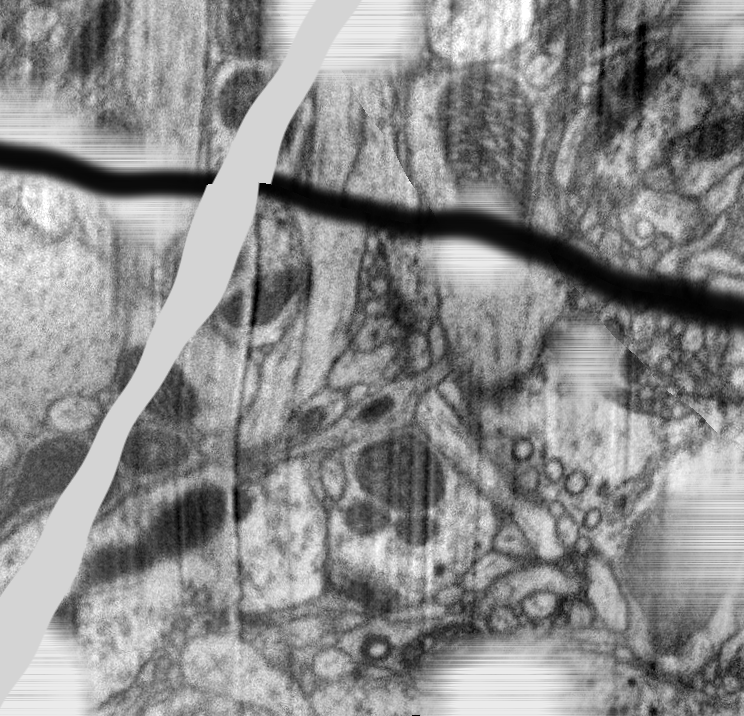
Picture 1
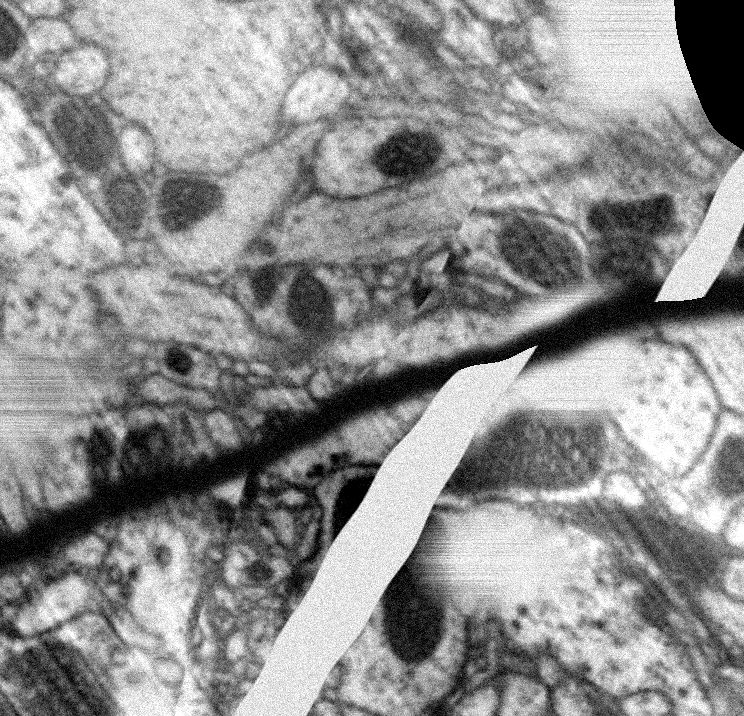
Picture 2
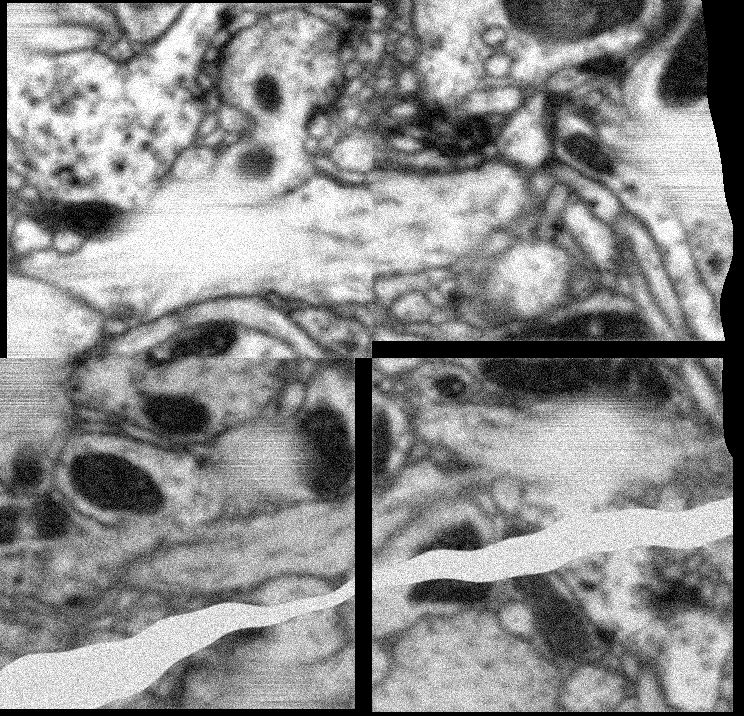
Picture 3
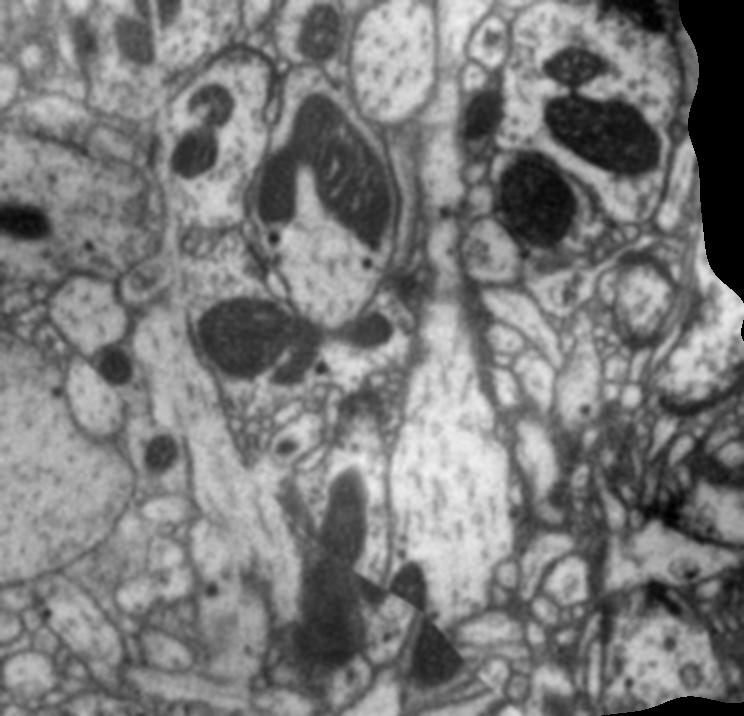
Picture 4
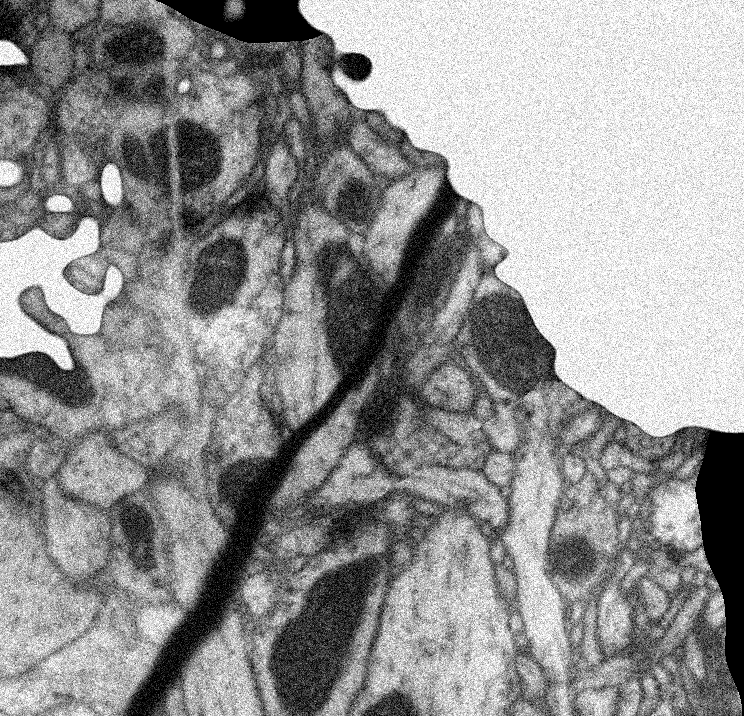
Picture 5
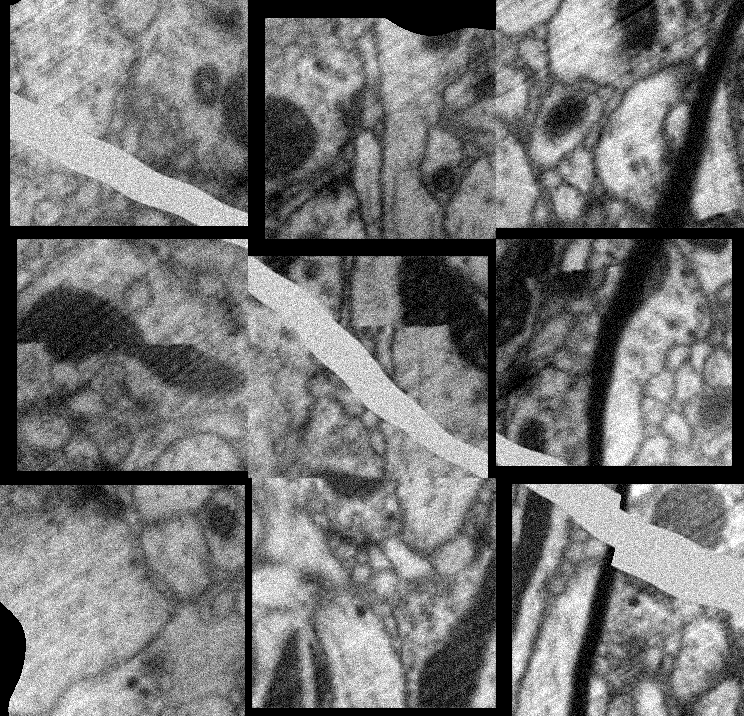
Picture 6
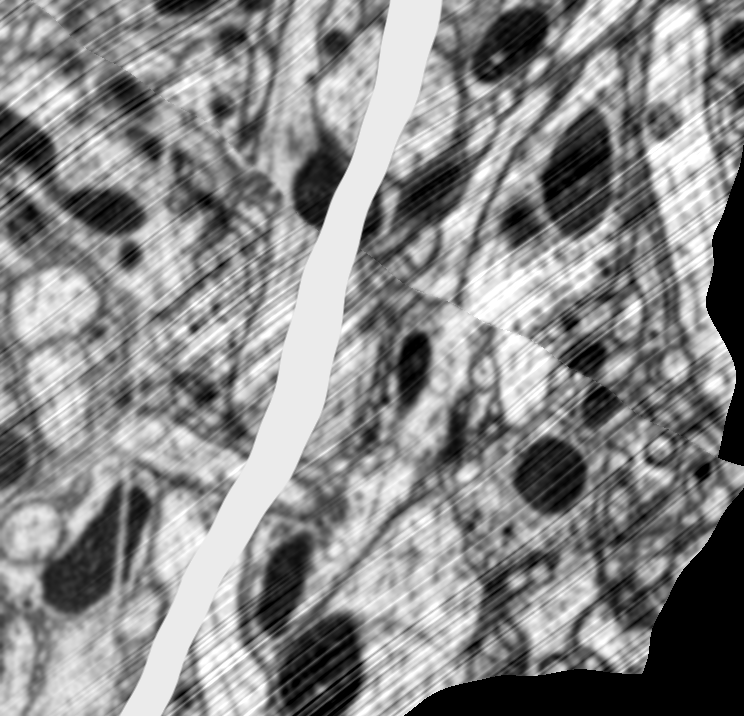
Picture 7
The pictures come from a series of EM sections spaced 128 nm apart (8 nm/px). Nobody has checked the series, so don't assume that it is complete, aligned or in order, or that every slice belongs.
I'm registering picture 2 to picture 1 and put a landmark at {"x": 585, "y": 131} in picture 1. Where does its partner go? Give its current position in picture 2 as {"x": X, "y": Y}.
{"x": 578, "y": 552}

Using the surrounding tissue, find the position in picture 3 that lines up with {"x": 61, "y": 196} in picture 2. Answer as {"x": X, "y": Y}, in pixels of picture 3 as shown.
{"x": 592, "y": 586}

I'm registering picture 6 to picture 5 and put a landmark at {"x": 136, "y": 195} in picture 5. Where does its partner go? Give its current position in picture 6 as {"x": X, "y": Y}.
{"x": 212, "y": 134}

